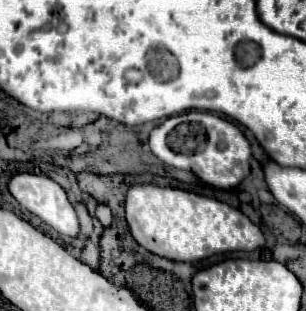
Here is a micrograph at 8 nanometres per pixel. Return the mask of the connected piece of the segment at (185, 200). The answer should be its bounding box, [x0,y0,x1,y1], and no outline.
[124,184,264,262]

